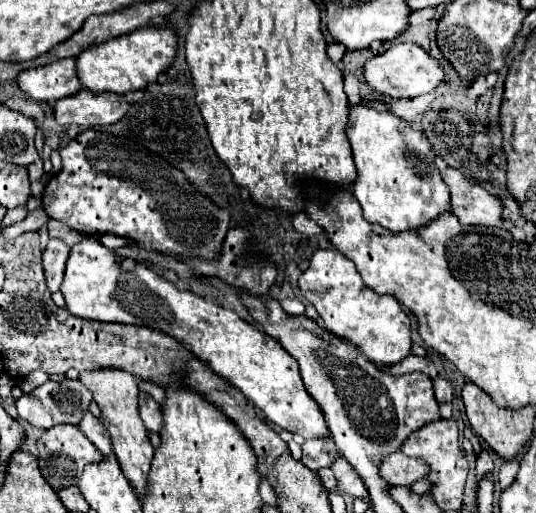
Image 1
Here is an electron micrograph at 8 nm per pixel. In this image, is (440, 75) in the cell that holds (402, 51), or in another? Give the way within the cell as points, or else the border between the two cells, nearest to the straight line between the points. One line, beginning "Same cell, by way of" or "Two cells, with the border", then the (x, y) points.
Same cell, by way of (418, 61)

